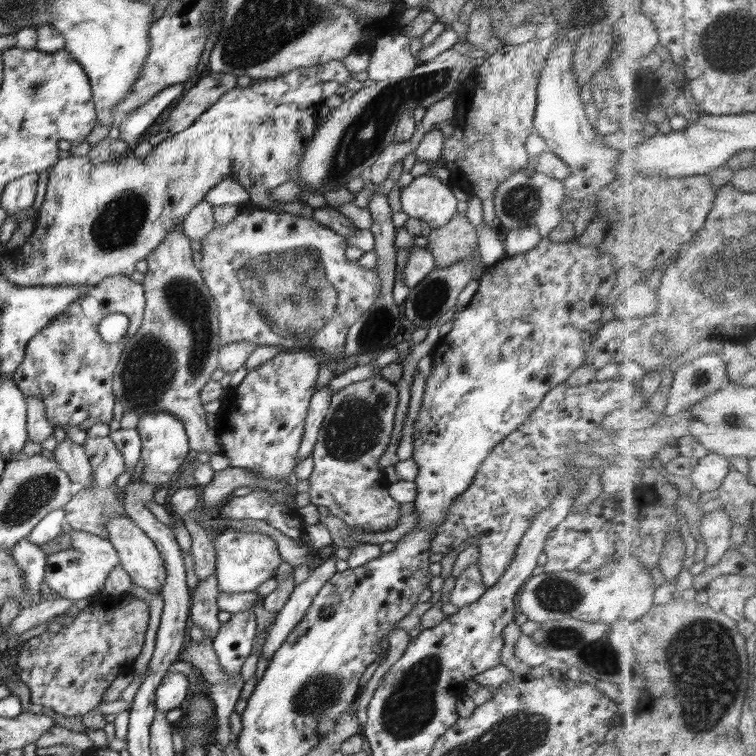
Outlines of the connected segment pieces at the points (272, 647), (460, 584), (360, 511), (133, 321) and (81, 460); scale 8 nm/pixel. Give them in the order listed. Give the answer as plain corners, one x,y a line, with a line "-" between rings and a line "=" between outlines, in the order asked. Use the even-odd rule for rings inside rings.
334,554
330,559
312,570
312,574
302,584
294,587
286,604
276,613
272,628
268,630
268,638
264,642
262,655
270,661
274,652
286,643
288,634
296,628
296,625
304,618
305,612
313,604
314,597
320,589
335,575
336,560
=
477,564
472,565
456,577
454,589
449,594
449,602
462,608
476,602
486,589
487,586
483,583
=
379,375
350,383
332,395
311,452
313,471
307,492
312,504
326,506
330,514
350,527
389,531
401,519
400,503
389,495
389,482
378,466
378,460
390,445
398,401
397,386
=
124,274
110,276
90,293
74,301
46,328
27,342
24,358
13,372
12,378
26,398
40,397
45,404
47,419
52,426
89,429
97,422
110,424
112,408
117,400
113,389
114,373
118,369
128,337
138,332
143,321
146,296
142,284
-
125,314
129,318
127,336
120,343
104,342
98,334
98,325
107,315
=
66,437
56,445
53,452
59,467
68,473
76,488
85,489
91,485
91,464
82,445
75,444

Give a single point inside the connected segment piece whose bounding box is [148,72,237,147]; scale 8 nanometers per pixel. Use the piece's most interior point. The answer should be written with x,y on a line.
199,98

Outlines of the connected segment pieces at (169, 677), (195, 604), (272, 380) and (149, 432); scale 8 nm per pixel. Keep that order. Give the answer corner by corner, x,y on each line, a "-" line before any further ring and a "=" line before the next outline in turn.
168,673
156,690
156,711
168,713
183,707
192,690
192,677
=
215,574
199,581
196,589
191,593
189,620
206,632
206,641
210,643
216,638
216,633
222,624
218,621
220,607
217,600
219,593
=
310,351
280,352
258,368
248,371
242,382
231,388
229,394
222,399
223,403
216,414
218,417
214,425
214,430
220,438
222,454
230,458
230,467
245,468
273,481
287,480
296,466
304,419
316,388
316,378
318,378
321,362
322,360
310,354
=
166,411
147,412
139,415
135,429
141,438
141,458
144,460
140,481
156,485
157,490
164,488
172,480
190,450
184,423
176,418
176,415

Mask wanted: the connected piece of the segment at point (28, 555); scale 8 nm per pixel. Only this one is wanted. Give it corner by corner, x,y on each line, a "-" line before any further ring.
22,539
11,550
12,558
23,570
23,586
29,594
29,606
38,604
40,598
40,583
45,580
47,556
40,545
34,544
30,539

